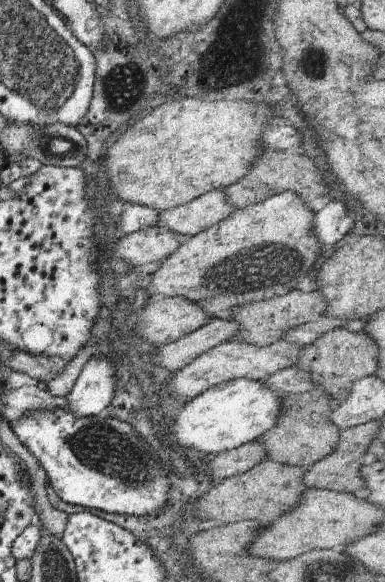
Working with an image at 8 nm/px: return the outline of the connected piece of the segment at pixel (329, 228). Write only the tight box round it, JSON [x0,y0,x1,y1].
[314,199,357,249]

